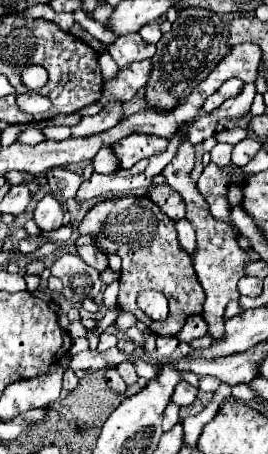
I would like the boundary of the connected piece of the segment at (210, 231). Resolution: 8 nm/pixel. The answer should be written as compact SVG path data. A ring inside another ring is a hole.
M182 142L178 154L174 156L174 160L164 168L164 176L168 180L168 184L180 192L180 196L184 198L186 204L186 220L192 224L192 228L196 230L196 254L192 254L192 262L194 262L194 270L198 276L198 282L202 284L204 292L206 292L206 300L204 300L204 310L202 316L208 322L208 332L212 338L220 338L220 334L224 334L224 308L230 300L240 298L240 292L236 288L238 280L244 276L244 268L246 264L252 262L252 258L240 250L232 230L228 224L218 222L212 218L212 214L208 212L208 204L204 202L204 196L200 194L196 182L190 180L190 172L194 168L194 148L188 142Z

